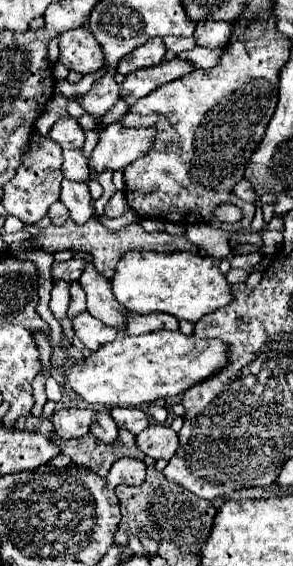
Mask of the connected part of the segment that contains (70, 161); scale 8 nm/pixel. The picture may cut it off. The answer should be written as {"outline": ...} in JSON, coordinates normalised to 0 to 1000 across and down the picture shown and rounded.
{"outline":[[[222,265],[208,300],[215,300],[215,311],[229,318],[256,318],[256,322],[297,322],[304,318],[297,279],[283,276],[276,265]]]}

